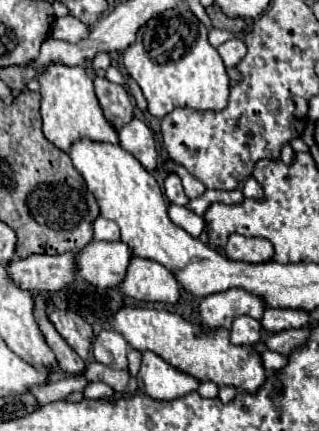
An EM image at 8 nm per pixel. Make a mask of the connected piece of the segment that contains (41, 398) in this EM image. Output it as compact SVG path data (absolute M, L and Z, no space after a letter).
M61 376L55 378L55 381L49 381L43 386L35 386L31 388L31 392L35 395L39 407L49 404L49 402L57 402L65 400L67 394L71 392L83 392L83 388L89 382L85 382L81 376Z

